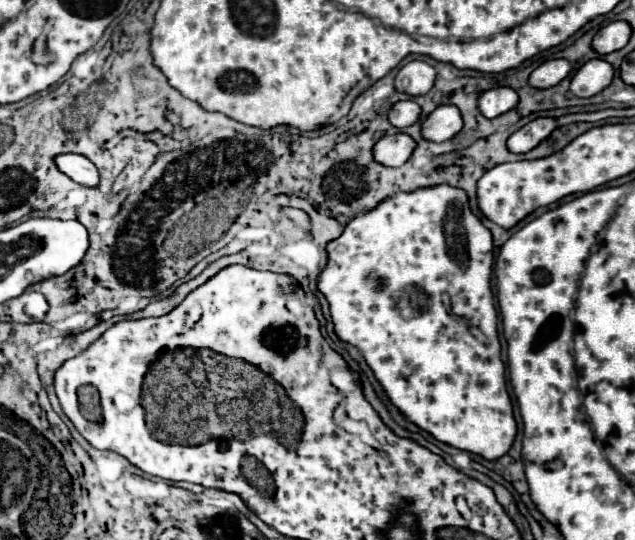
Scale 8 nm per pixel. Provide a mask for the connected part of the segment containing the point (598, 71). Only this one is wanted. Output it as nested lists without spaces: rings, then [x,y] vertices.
[[[588,60],[578,68],[570,80],[570,92],[580,98],[590,98],[610,86],[614,68],[606,60]]]

